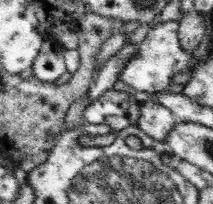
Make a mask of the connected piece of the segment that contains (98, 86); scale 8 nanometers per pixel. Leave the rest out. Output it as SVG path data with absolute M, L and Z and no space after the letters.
M137 45L124 46L115 56L112 56L92 80L92 87L88 89L89 99L99 98L105 90L113 88L119 80L119 72L123 70L123 62L137 52Z

